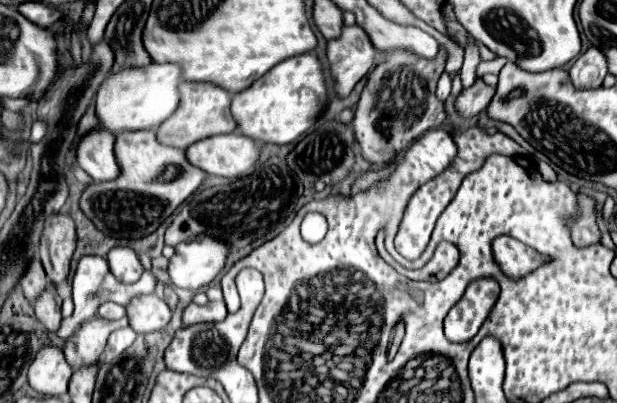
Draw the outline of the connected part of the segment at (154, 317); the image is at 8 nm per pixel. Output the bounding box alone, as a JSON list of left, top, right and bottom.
[126,293,170,333]

